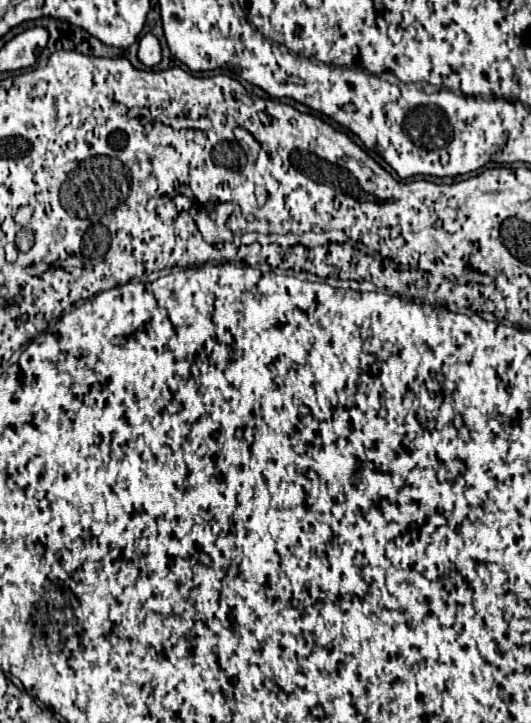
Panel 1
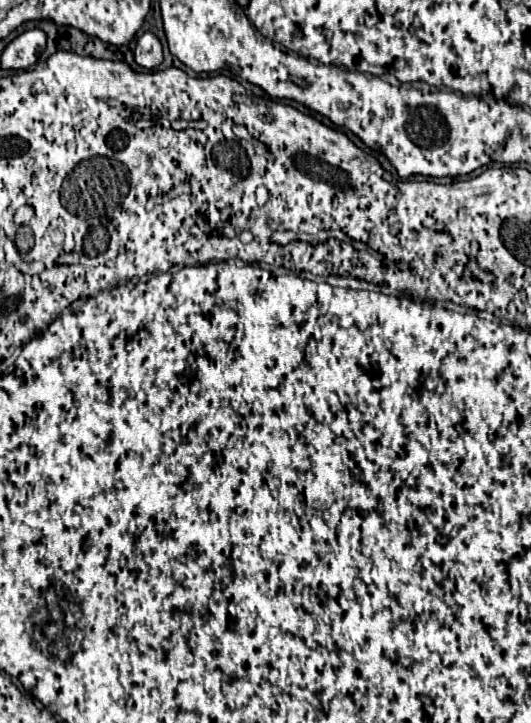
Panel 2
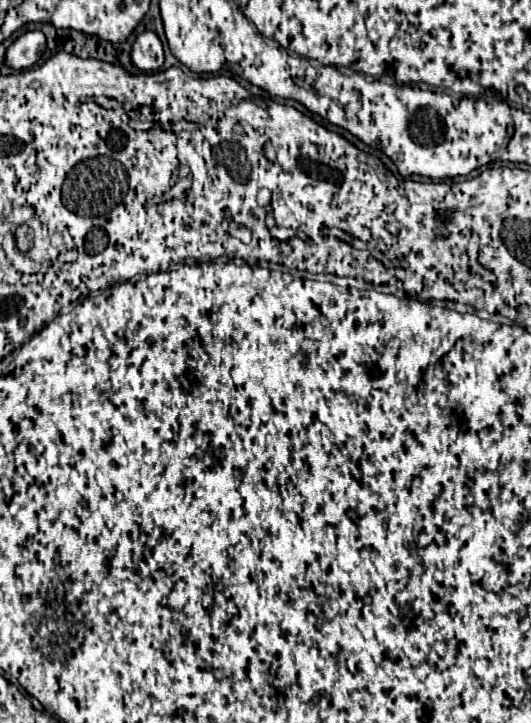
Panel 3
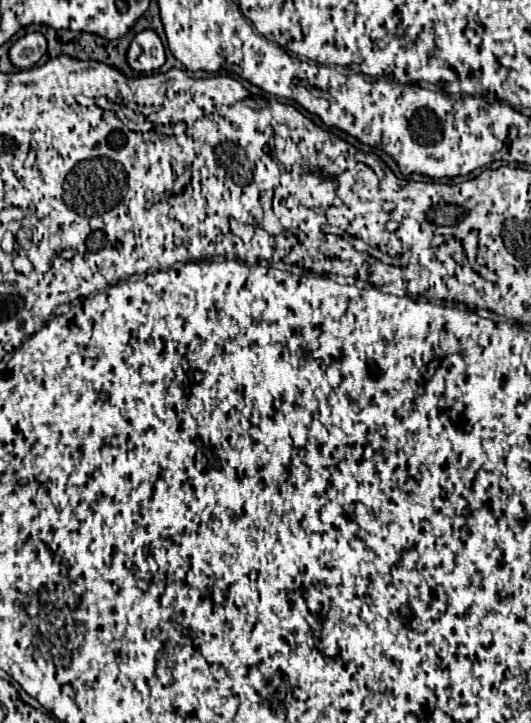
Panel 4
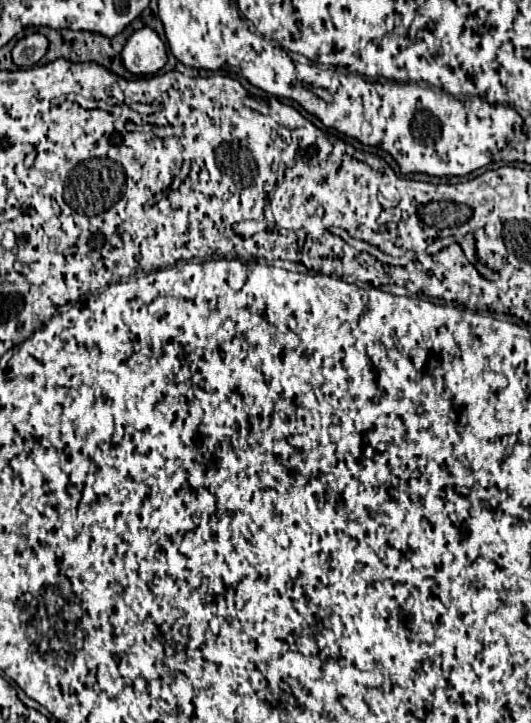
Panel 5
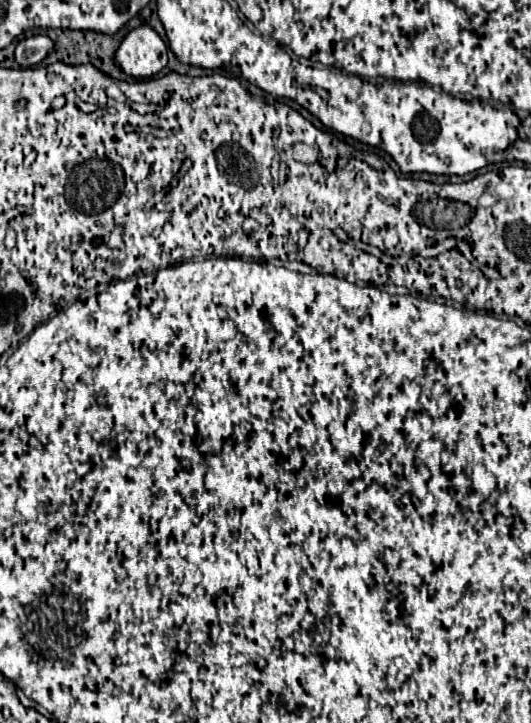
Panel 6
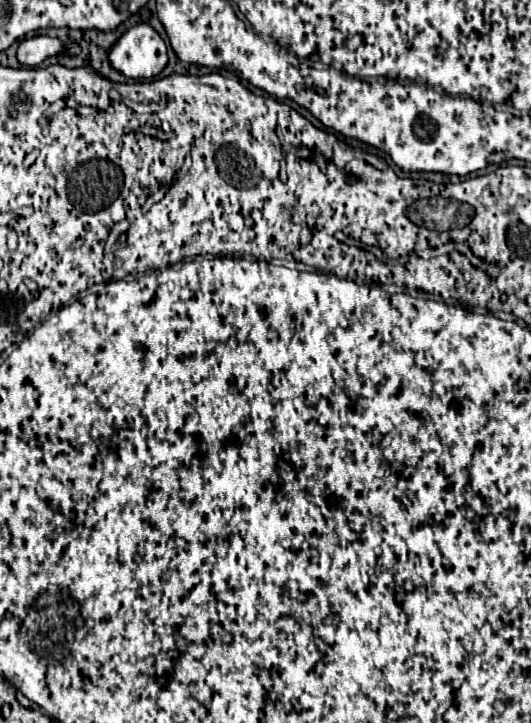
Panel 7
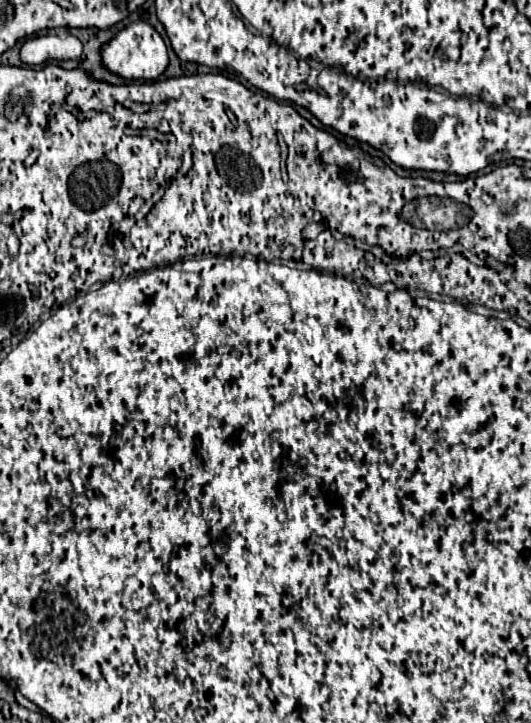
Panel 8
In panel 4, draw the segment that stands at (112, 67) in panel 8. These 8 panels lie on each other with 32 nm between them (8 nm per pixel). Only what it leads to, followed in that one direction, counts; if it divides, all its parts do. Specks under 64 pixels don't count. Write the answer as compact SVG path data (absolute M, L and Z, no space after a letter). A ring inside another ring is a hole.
M154 30L138 32L126 50L126 62L134 72L140 74L156 72L166 62L164 44L158 34Z

